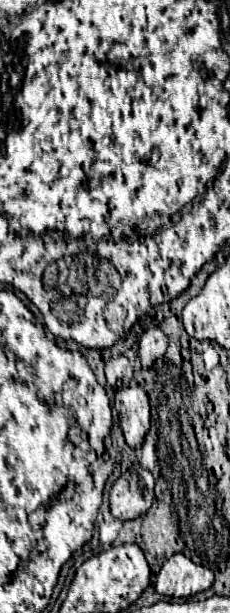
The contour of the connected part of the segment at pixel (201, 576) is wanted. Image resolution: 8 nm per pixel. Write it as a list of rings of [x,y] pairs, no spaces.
[[[176,553],[162,565],[154,587],[166,597],[192,597],[210,589],[212,583],[214,573],[208,567],[196,565],[182,553]]]

